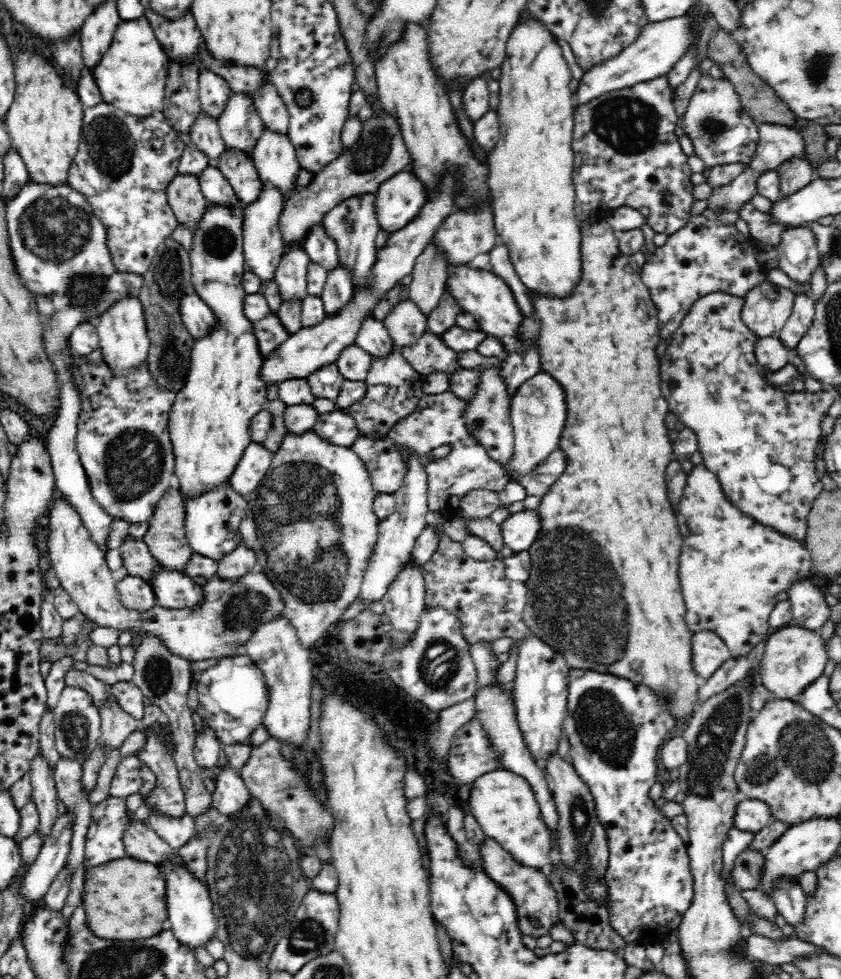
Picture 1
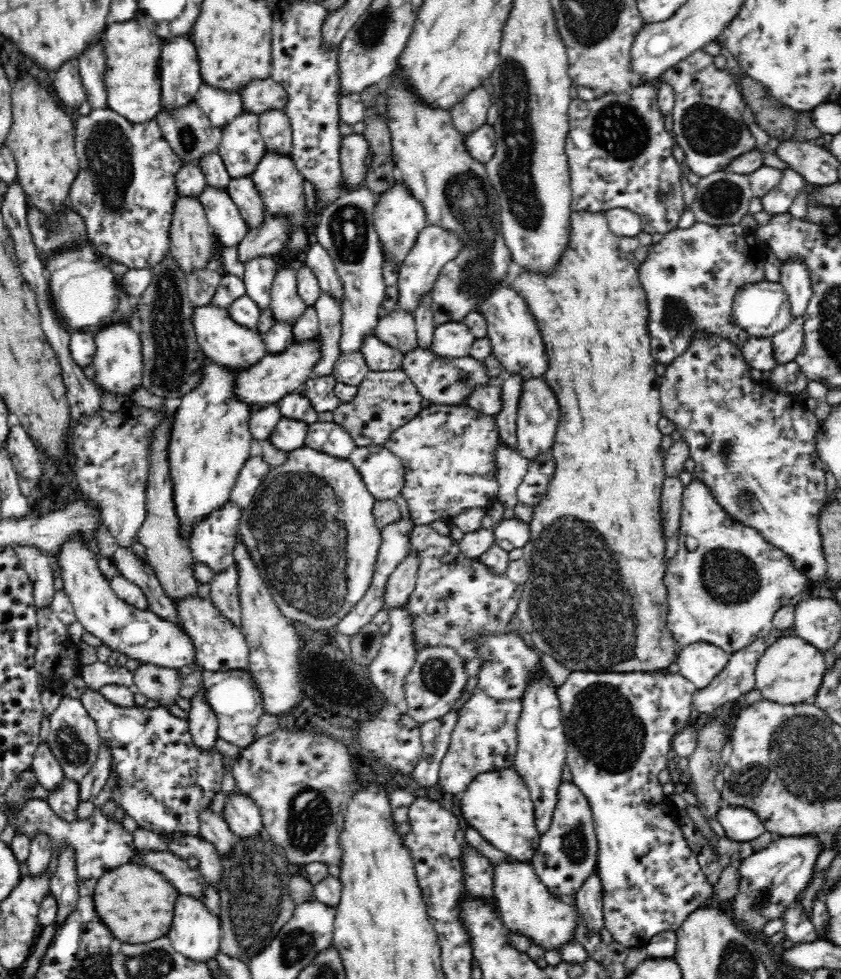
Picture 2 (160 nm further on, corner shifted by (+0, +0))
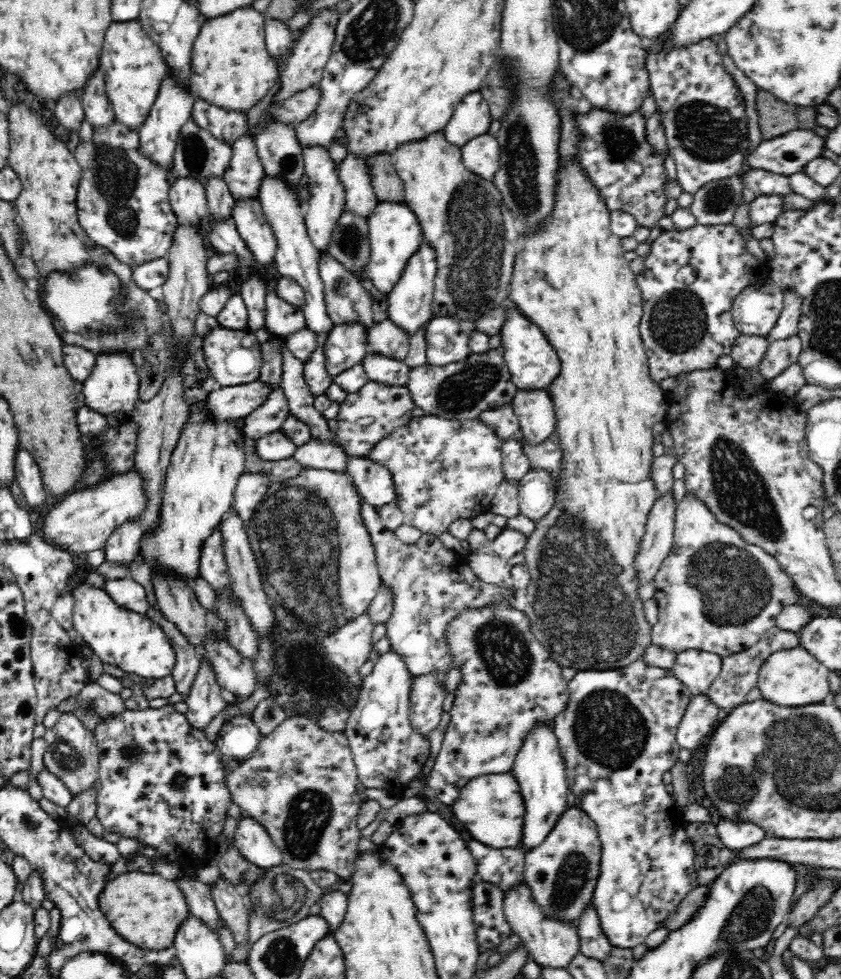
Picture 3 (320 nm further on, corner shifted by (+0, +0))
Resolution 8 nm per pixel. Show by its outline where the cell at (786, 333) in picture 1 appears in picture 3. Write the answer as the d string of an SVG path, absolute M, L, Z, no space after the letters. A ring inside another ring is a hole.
M797 334L786 340L772 341L764 358L757 366L762 380L770 382L776 375L782 374L791 364L798 362L801 350L802 345Z

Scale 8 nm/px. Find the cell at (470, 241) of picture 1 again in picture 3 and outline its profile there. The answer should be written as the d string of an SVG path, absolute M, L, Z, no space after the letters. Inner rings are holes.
M422 242L418 252L409 258L402 278L387 295L387 318L406 331L408 335L415 335L424 328L433 316L434 280L436 277L436 253L428 243Z

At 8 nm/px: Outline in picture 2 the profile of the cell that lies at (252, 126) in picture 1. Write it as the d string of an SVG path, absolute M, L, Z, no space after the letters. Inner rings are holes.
M244 112L221 128L222 144L219 146L219 156L222 158L226 171L232 180L238 180L238 178L244 178L244 176L251 178L252 174L256 172L258 164L266 156L264 140L260 137L260 131L258 131L258 120L259 115Z

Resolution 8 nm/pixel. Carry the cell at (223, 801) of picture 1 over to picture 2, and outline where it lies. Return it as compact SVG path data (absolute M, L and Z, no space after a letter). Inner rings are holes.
M234 792L225 798L223 817L240 840L257 839L264 834L258 807L242 793Z

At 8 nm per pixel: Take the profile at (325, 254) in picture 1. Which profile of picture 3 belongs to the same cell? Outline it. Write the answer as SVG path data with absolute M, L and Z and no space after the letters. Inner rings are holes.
M323 254L319 258L319 273L324 282L325 303L327 313L334 325L351 325L358 323L364 327L366 331L366 355L370 353L368 350L368 334L369 328L375 325L372 314L372 298L363 288L362 282L356 274L346 268L340 261L336 260L332 255Z

